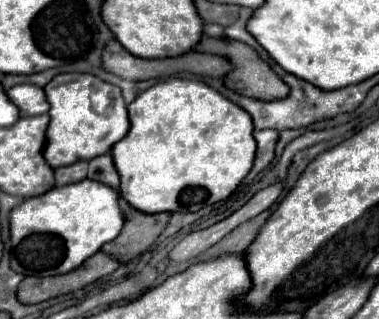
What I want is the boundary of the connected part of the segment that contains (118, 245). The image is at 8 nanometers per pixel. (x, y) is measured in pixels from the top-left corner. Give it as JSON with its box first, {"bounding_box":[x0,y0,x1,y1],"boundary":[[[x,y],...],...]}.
{"bounding_box":[102,199,170,263],"boundary":[[[120,199],[120,209],[126,219],[124,229],[120,231],[120,235],[114,241],[106,243],[102,247],[102,251],[116,257],[120,263],[128,263],[132,257],[136,257],[138,253],[142,253],[144,249],[148,249],[154,243],[154,239],[168,225],[170,215],[168,213],[146,215],[146,213],[134,209],[124,199]]]}

